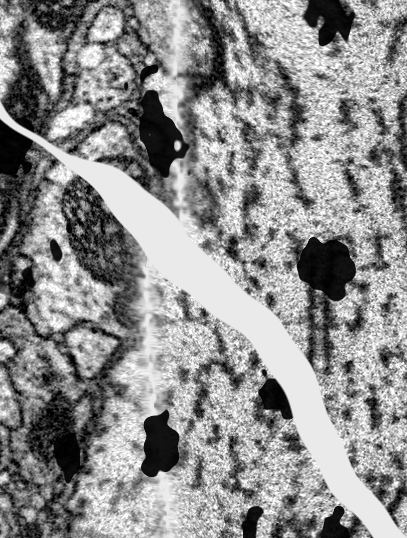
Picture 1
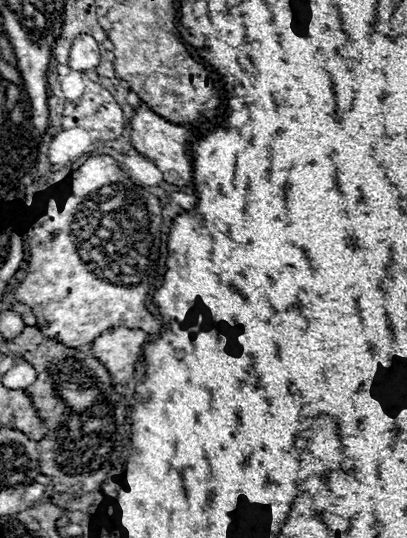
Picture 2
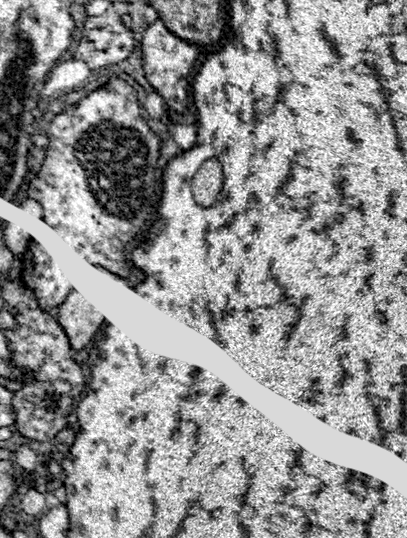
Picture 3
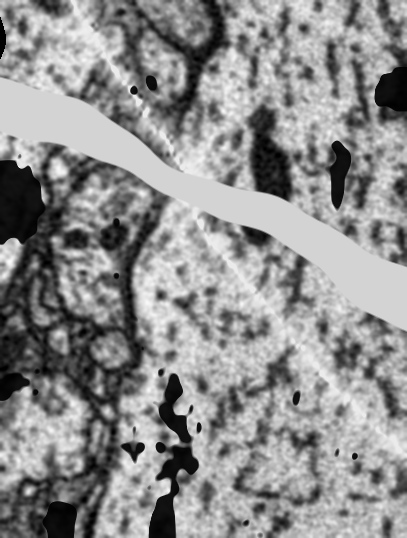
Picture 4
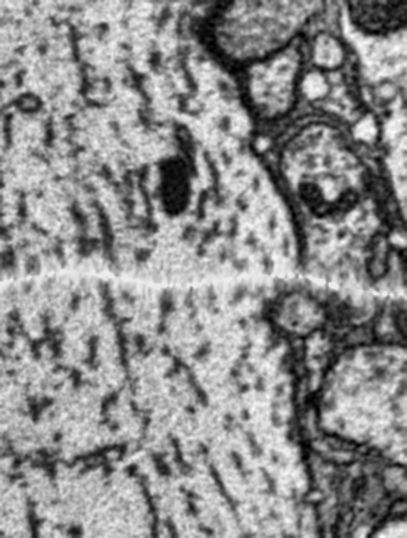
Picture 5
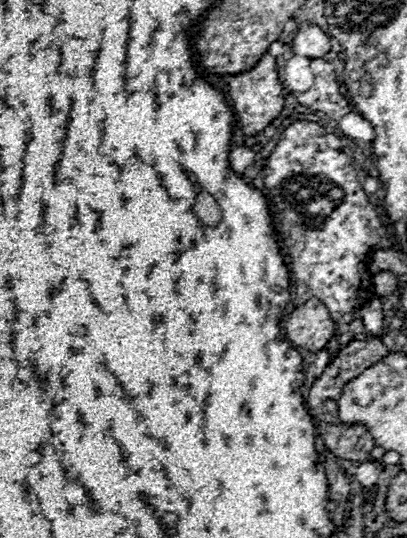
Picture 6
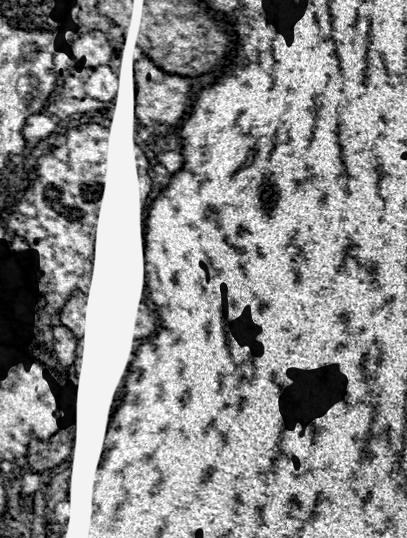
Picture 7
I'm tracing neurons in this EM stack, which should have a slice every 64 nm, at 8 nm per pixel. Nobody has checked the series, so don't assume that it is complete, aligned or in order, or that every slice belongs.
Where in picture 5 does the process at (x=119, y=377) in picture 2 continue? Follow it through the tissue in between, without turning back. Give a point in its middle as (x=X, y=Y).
(x=299, y=316)

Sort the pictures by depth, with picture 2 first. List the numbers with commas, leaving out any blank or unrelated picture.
2, 1, 3, 6, 7, 5, 4

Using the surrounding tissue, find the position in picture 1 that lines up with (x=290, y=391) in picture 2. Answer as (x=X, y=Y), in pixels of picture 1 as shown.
(x=254, y=382)

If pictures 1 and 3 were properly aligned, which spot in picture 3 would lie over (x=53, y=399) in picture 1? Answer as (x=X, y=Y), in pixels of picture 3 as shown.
(x=51, y=369)

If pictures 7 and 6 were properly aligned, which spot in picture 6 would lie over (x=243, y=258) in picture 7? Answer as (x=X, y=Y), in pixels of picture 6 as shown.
(x=177, y=260)

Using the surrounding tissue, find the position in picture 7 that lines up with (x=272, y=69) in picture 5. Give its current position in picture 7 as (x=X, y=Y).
(x=159, y=77)

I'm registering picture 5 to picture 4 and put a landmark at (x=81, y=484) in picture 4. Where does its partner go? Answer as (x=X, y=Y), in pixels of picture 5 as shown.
(x=323, y=446)

